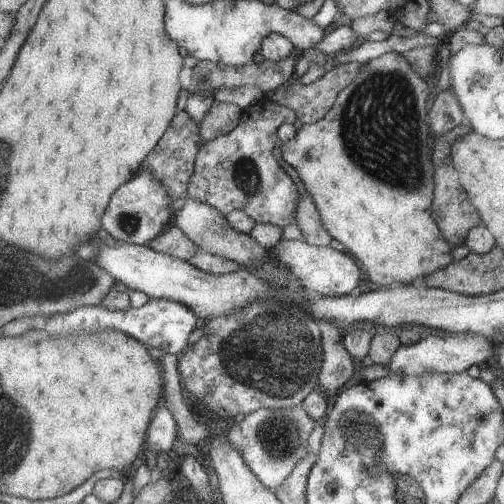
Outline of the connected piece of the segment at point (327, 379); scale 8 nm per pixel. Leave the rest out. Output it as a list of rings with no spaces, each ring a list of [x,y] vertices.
[[[320,323],[323,327],[324,364],[319,383],[325,393],[336,393],[354,374],[354,362],[342,344],[343,333],[334,323]]]

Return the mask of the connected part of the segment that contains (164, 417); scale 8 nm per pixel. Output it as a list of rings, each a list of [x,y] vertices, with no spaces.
[[[161,405],[160,410],[155,412],[151,420],[150,432],[147,436],[148,450],[152,450],[157,456],[160,452],[166,452],[167,455],[174,448],[177,433],[179,432],[178,420],[165,405]]]

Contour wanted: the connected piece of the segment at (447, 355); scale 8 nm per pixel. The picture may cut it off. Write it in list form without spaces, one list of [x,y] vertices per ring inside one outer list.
[[[460,333],[448,335],[448,338],[438,338],[429,335],[410,346],[400,345],[395,355],[387,364],[390,374],[400,373],[408,376],[418,376],[426,373],[463,373],[470,368],[470,364],[476,364],[478,369],[484,366],[494,356],[494,344],[484,335],[474,333]]]

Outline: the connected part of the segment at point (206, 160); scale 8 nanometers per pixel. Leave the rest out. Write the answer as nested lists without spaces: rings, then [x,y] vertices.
[[[266,97],[243,109],[238,126],[231,133],[203,143],[196,155],[194,170],[188,183],[188,198],[209,204],[223,215],[232,211],[244,211],[256,223],[276,225],[281,229],[295,223],[302,188],[294,174],[273,153],[281,144],[276,135],[278,127],[284,123],[294,123],[294,120],[294,109],[276,104]]]

